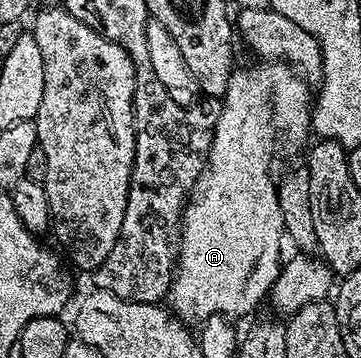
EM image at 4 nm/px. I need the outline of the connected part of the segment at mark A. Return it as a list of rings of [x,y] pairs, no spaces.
[[[254,62],[251,68],[235,67],[234,73],[228,78],[228,90],[221,97],[222,109],[218,112],[218,121],[212,127],[212,143],[208,153],[208,167],[196,181],[196,187],[192,195],[187,199],[186,206],[182,210],[182,222],[180,225],[180,239],[178,242],[178,259],[170,281],[168,293],[168,308],[186,326],[201,325],[209,316],[246,316],[258,303],[265,301],[270,294],[270,288],[276,282],[278,270],[284,263],[282,256],[282,240],[284,244],[284,229],[282,226],[282,211],[278,201],[278,186],[275,177],[270,177],[270,163],[274,160],[274,151],[278,143],[287,136],[290,140],[302,140],[312,132],[312,90],[311,87],[285,62]]]

